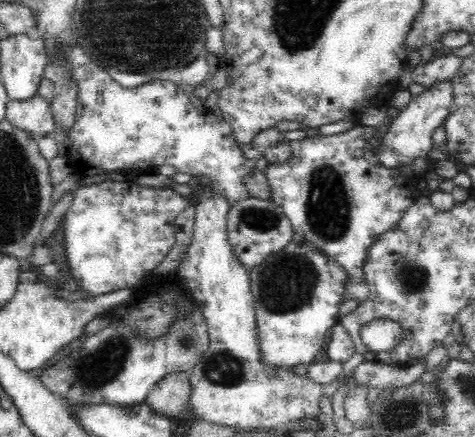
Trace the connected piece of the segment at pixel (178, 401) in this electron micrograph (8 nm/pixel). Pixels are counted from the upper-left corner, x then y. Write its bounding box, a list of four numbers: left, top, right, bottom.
[145,372,191,417]

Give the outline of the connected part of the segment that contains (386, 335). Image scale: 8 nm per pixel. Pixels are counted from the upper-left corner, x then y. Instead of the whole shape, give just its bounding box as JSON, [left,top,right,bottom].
[359,319,403,355]

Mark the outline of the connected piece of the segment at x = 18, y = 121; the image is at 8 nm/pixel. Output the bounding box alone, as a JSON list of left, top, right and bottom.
[5,92,55,139]

